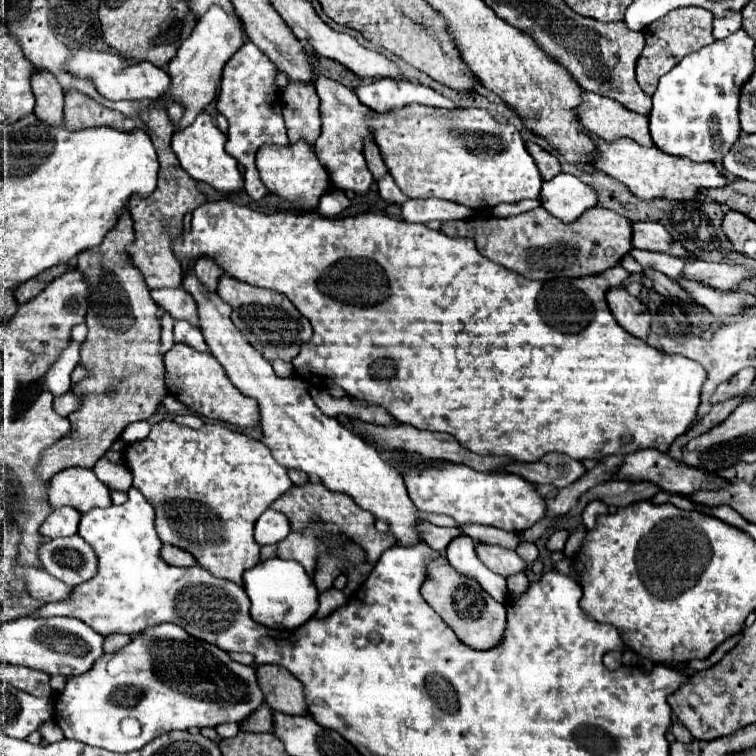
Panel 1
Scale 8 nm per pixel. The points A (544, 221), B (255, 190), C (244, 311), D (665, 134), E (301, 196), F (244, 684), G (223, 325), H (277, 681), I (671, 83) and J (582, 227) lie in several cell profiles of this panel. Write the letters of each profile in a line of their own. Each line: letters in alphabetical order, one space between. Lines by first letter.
A J
B
C
D I
E
F
G
H

